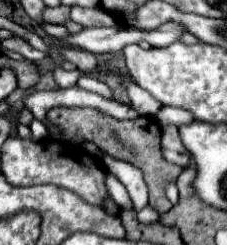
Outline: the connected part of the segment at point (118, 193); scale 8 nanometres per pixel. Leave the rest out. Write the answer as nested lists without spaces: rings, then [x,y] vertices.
[[[109,173],[107,179],[105,179],[105,183],[107,183],[107,189],[109,189],[111,199],[119,205],[121,211],[129,211],[129,209],[133,209],[133,203],[131,203],[131,199],[129,199],[129,193],[127,193],[125,185],[123,185],[115,175]]]

